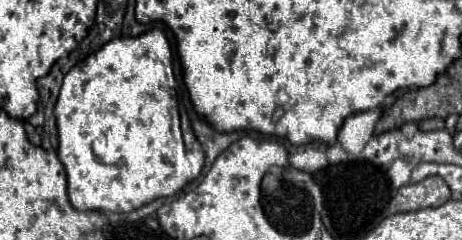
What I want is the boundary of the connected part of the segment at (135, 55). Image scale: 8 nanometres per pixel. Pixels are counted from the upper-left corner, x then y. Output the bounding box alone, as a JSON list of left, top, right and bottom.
[55,29,205,213]

